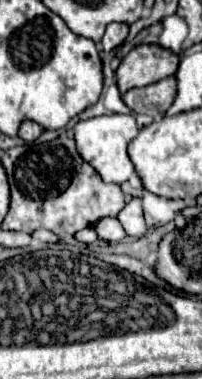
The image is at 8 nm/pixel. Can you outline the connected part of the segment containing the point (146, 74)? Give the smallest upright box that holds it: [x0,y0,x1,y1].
[116,44,178,94]

